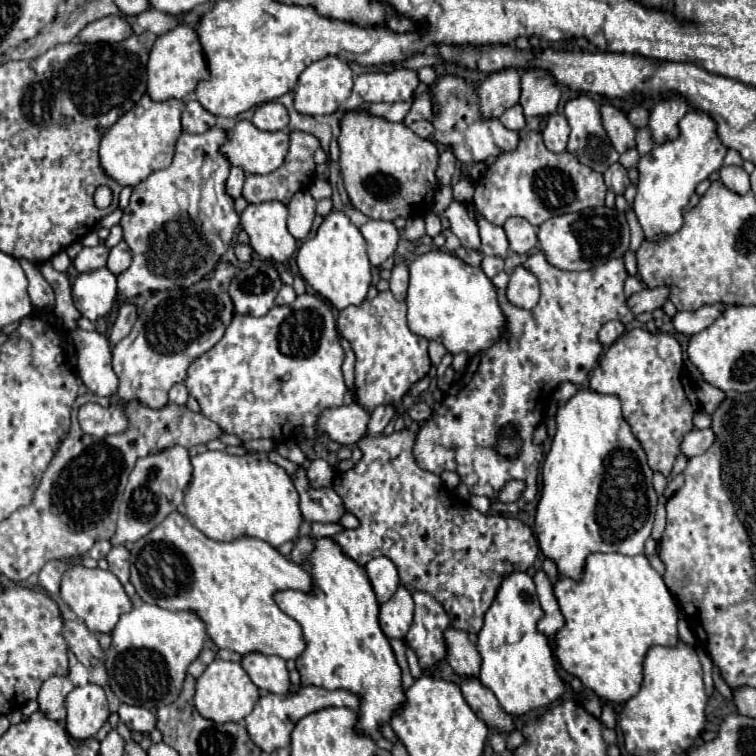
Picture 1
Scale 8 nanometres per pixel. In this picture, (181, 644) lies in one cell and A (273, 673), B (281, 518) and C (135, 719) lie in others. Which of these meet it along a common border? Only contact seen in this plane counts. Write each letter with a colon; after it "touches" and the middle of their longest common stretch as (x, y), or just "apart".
A: apart
B: apart
C: touches (138, 705)

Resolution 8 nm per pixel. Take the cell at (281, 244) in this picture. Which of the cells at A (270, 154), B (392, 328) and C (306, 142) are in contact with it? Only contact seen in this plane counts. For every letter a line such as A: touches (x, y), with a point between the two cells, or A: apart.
A: apart
B: apart
C: touches (269, 200)

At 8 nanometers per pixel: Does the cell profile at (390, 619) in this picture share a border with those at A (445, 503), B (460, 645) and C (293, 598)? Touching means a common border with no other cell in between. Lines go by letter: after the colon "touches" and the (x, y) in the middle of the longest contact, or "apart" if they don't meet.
A: touches (406, 588)
B: apart
C: touches (380, 624)

